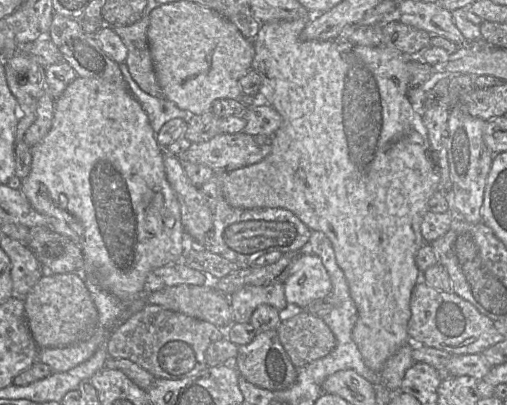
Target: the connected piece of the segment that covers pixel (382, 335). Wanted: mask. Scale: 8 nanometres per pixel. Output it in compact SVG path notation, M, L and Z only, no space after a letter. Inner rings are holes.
M312 16L293 21L278 21L261 24L253 43L255 55L252 68L262 78L260 97L265 104L273 107L282 118L280 128L274 133L271 151L260 162L225 173L222 193L227 203L240 209L284 208L293 212L312 231L323 232L331 241L336 261L347 280L350 295L358 311L358 319L352 330L364 363L374 372L379 372L385 362L409 341L408 322L411 317L410 299L413 288L422 281L422 273L417 268L415 257L426 243L421 234L421 223L429 211L429 200L440 188L440 174L432 159L428 132L423 116L414 110L407 97L410 74L407 68L408 57L383 45L370 47L347 41L303 41L300 34Z

